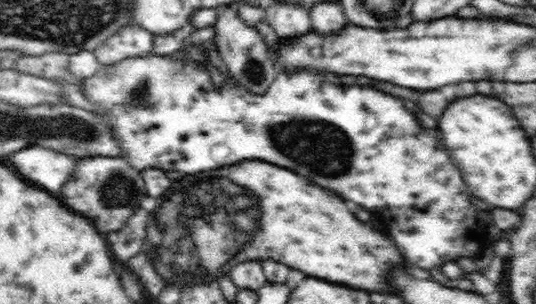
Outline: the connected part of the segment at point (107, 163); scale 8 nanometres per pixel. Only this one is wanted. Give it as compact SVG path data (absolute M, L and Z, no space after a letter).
M95 156L78 160L74 175L62 187L62 201L66 203L66 207L70 207L70 209L78 211L80 215L86 215L88 219L92 219L94 227L100 233L108 233L108 231L118 231L124 227L127 219L141 208L142 200L148 196L146 193L147 189L142 172L130 165L128 160L120 156Z

